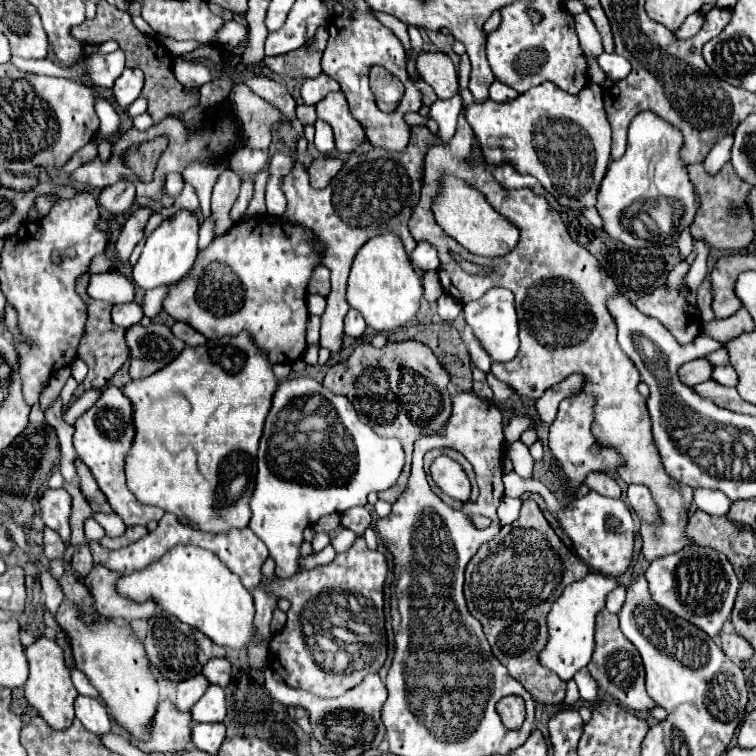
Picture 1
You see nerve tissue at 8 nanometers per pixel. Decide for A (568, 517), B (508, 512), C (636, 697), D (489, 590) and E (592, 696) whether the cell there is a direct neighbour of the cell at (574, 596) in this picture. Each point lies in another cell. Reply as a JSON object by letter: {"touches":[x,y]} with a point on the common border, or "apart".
{"A":{"touches":[604,573]},"B":"apart","C":{"touches":[594,637]},"D":{"touches":[548,632]},"E":{"touches":[578,671]}}

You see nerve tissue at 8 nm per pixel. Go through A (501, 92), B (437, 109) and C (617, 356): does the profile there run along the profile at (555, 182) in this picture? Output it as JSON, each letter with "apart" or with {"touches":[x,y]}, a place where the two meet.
{"A":{"touches":[503,102]},"B":{"touches":[461,97]},"C":{"touches":[470,125]}}

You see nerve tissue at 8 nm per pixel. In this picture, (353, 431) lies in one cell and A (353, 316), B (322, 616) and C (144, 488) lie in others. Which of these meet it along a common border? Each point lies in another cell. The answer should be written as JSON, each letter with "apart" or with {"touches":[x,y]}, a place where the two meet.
{"A":"apart","B":{"touches":[286,577]},"C":{"touches":[257,452]}}

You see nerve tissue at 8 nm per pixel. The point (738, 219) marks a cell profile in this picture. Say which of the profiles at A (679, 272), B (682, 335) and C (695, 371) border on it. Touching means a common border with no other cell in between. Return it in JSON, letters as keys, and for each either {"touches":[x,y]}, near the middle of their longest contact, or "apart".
{"A":"apart","B":{"touches":[704,243]},"C":"apart"}

